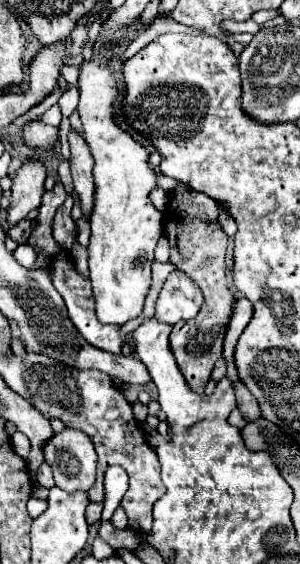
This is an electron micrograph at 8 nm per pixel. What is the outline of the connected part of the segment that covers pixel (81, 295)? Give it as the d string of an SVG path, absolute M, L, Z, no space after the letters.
M64 252L60 258L54 258L52 260L52 282L56 286L56 290L64 296L64 302L66 302L66 308L68 308L68 316L70 320L74 322L74 326L78 328L78 332L86 338L88 344L104 350L104 352L110 352L110 354L120 354L122 356L122 346L126 342L126 338L120 334L122 326L114 326L114 324L102 324L98 318L96 318L96 302L94 302L94 294L92 294L92 286L86 278L82 278L76 268L74 268L74 262L70 258L70 252Z

